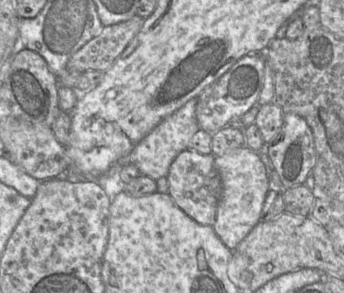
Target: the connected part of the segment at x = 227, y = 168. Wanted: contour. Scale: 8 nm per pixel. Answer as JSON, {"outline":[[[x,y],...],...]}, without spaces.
{"outline":[[[247,146],[215,157],[215,166],[222,183],[222,194],[212,226],[223,244],[233,251],[262,220],[261,211],[269,189],[269,180],[260,154]]]}

